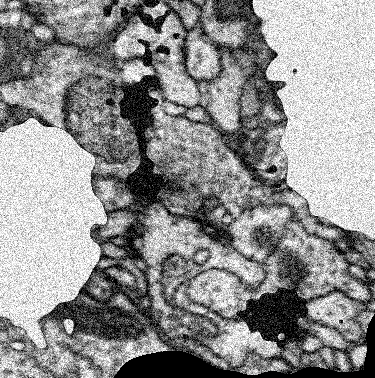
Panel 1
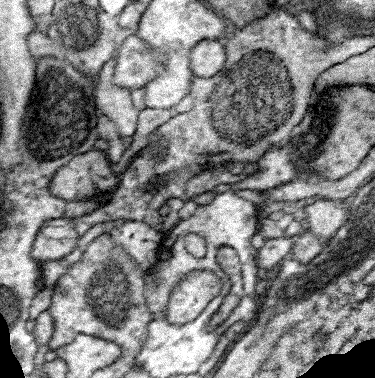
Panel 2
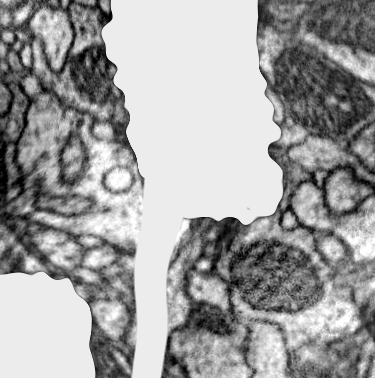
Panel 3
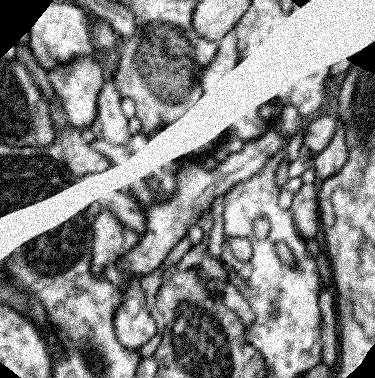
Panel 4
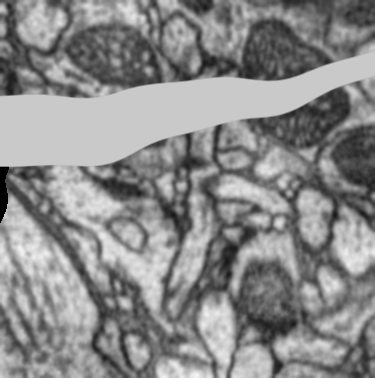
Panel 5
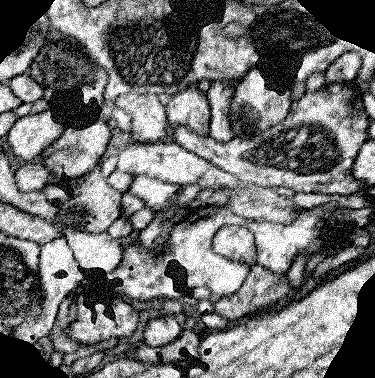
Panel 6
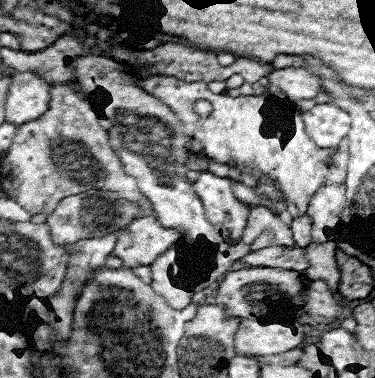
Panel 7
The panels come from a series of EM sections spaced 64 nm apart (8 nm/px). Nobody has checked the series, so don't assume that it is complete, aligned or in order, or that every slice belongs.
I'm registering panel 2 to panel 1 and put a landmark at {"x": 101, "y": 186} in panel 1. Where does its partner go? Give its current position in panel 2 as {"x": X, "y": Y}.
{"x": 274, "y": 166}

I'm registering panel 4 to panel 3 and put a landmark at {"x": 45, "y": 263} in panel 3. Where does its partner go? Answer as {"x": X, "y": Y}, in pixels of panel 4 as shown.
{"x": 318, "y": 198}

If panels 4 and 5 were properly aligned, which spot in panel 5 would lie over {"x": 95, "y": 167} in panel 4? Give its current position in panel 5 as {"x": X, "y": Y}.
{"x": 269, "y": 164}

